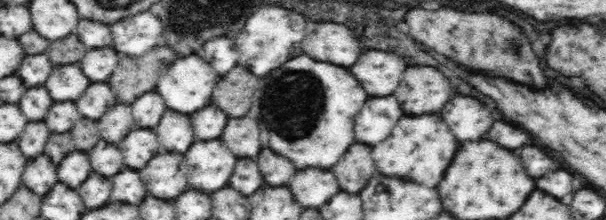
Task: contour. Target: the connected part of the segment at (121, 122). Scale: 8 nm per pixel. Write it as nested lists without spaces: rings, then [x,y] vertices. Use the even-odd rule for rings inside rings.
[[[126,105],[110,107],[110,111],[102,119],[98,119],[98,129],[104,141],[108,143],[122,141],[134,129],[134,117],[130,107]]]

